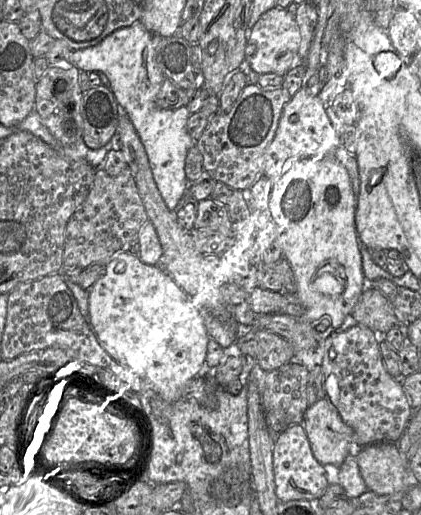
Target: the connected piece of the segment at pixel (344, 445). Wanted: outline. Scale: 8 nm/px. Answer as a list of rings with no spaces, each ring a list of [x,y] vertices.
[[[326,397],[307,408],[302,424],[314,456],[323,465],[339,467],[356,449],[352,429]]]

